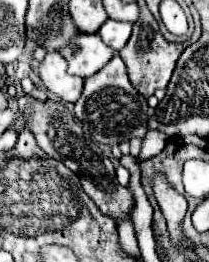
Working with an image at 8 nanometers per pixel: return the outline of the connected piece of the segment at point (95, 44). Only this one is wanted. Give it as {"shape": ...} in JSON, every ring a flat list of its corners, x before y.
{"shape":[[77,33,67,45,59,49,59,53,67,59,71,75,87,77,95,75,101,67,105,67,115,51,107,47,99,35]]}

